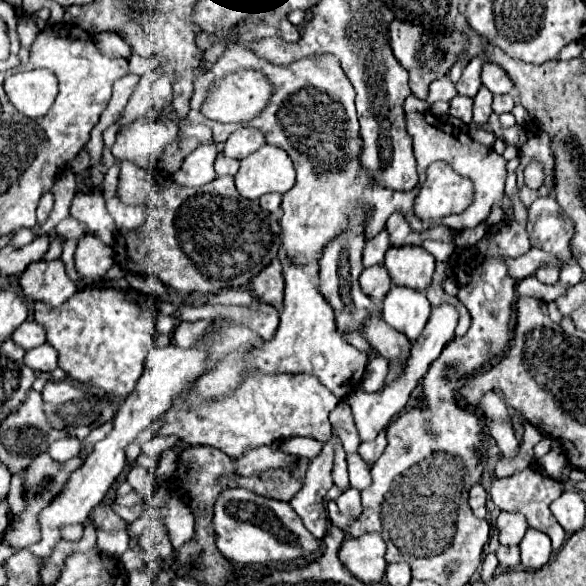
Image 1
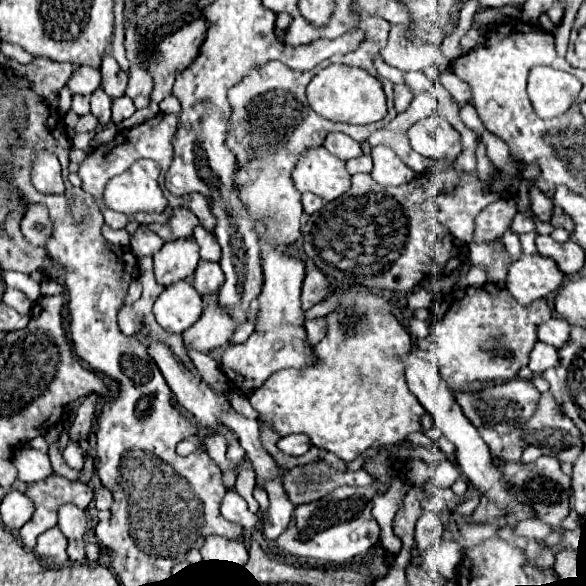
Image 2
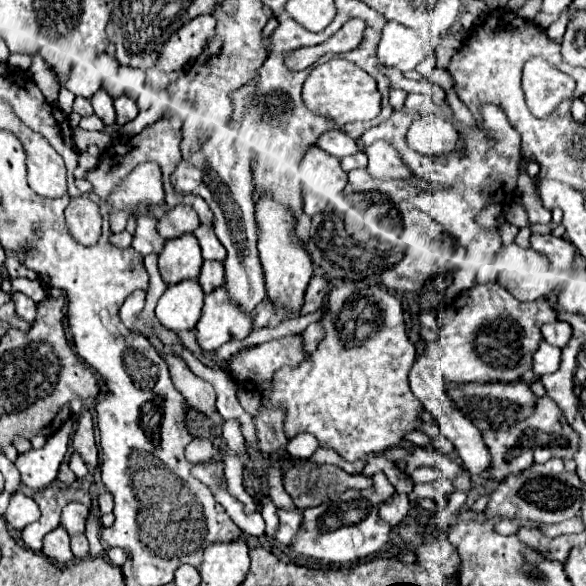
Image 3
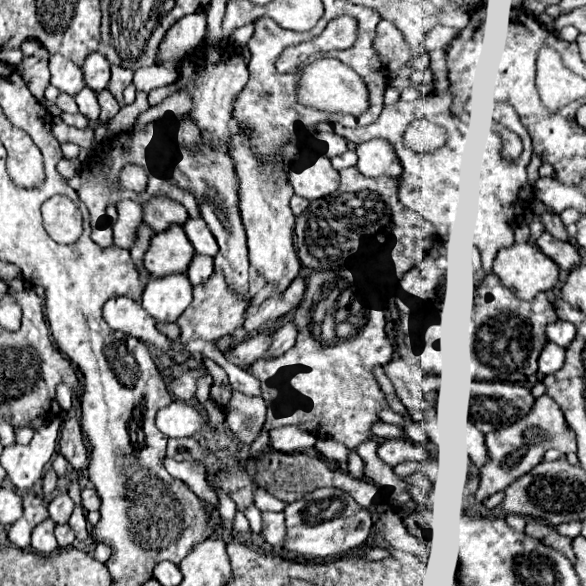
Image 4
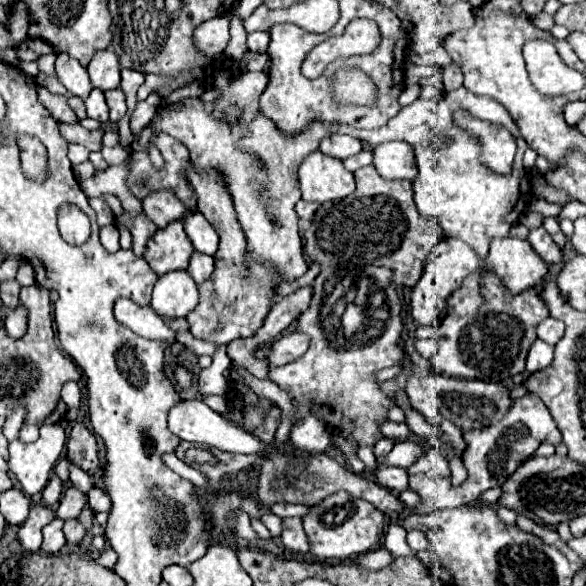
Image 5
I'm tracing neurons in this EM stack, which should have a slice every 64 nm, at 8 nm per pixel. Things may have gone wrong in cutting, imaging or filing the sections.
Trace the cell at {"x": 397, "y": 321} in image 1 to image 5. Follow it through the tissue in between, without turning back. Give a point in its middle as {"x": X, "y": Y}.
{"x": 175, "y": 295}

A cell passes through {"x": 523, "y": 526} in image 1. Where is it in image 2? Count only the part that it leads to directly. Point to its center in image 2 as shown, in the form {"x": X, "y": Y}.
{"x": 72, "y": 521}

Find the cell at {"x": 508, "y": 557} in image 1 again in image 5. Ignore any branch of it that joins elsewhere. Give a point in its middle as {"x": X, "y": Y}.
{"x": 74, "y": 531}

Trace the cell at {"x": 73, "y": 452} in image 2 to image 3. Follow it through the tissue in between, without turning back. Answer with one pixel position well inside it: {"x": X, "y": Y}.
{"x": 77, "y": 463}

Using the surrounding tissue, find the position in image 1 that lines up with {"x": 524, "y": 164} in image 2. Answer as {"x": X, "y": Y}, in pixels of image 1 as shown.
{"x": 61, "y": 164}

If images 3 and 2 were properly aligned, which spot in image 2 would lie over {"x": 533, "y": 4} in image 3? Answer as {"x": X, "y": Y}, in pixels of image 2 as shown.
{"x": 538, "y": 6}

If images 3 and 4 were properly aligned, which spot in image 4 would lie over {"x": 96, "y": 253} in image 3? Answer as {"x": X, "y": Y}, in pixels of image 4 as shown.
{"x": 78, "y": 249}

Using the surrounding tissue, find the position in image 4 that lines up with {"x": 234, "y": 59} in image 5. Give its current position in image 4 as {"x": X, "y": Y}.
{"x": 214, "y": 55}

